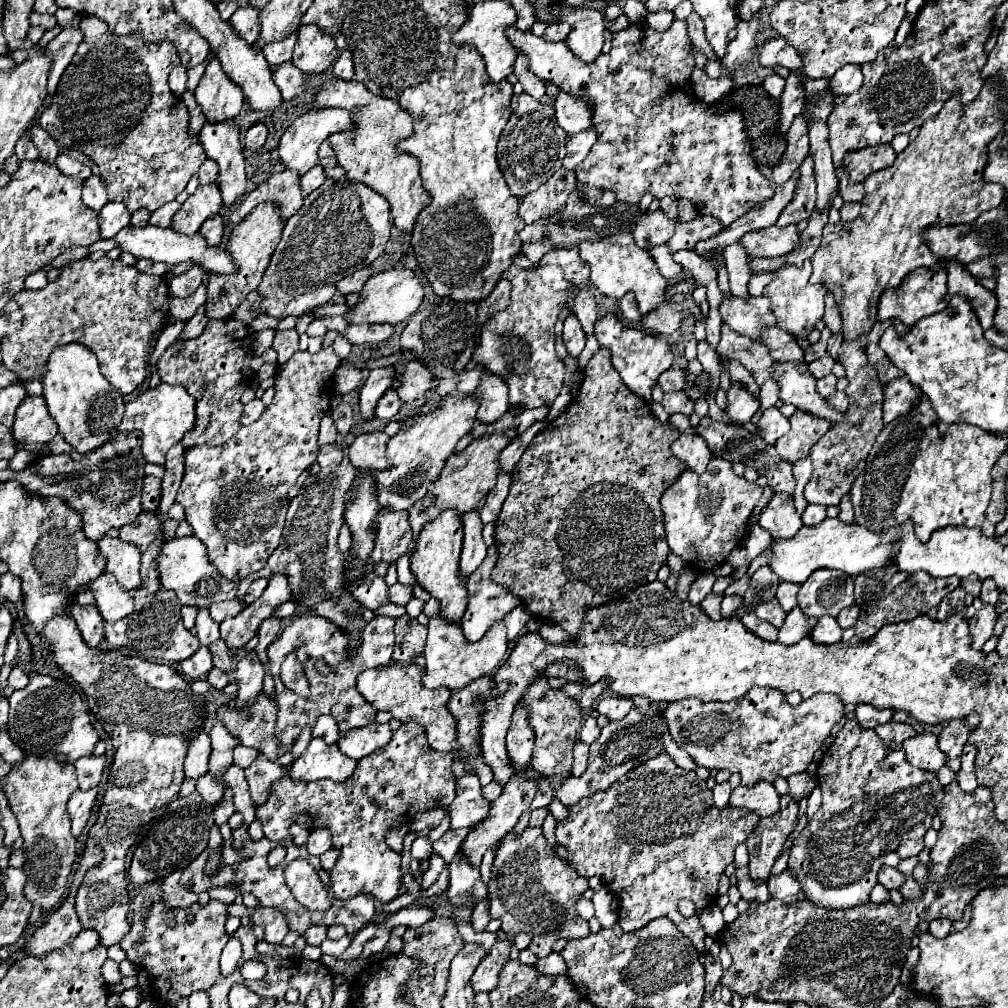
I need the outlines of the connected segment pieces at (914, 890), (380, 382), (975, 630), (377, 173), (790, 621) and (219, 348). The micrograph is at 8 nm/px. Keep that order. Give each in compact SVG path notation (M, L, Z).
M908 878L908 880L904 882L904 886L900 888L900 892L902 892L902 896L904 896L906 900L916 900L916 898L924 896L922 884L918 884L914 878Z
M374 368L364 380L360 388L360 416L364 420L370 420L374 416L374 408L380 396L384 396L384 392L392 384L392 376L394 376L392 372L394 372L392 368Z
M984 604L970 620L968 620L968 628L970 628L970 640L972 640L972 648L974 650L982 650L982 646L986 644L986 640L992 636L996 624L996 610L992 604Z
M324 80L320 90L314 94L312 108L328 106L344 108L350 112L352 120L356 120L356 128L352 128L352 132L336 132L336 136L328 138L332 150L340 158L342 168L346 170L346 176L380 192L390 202L394 226L402 232L412 232L416 216L430 202L430 194L422 186L418 160L406 152L396 150L396 142L412 134L412 118L400 108L398 102L372 94L358 80Z
M796 606L796 608L792 608L792 610L788 612L782 628L778 630L778 642L790 646L790 644L800 642L800 640L806 638L806 636L810 636L808 618L806 618L804 612Z
M228 318L222 322L212 322L212 328L214 330L206 328L194 340L170 344L158 360L158 374L162 382L172 386L182 384L188 390L188 394L196 398L196 426L182 438L182 444L186 448L220 446L238 432L238 420L242 414L240 396L252 380L252 350L248 324L236 318Z

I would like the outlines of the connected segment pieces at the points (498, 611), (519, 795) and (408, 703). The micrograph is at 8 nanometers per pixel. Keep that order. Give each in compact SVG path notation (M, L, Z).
M490 546L490 548L488 548L488 554L486 554L486 558L484 558L484 562L482 562L482 564L470 574L470 578L468 578L468 586L466 586L466 588L468 588L468 606L466 606L466 612L464 612L462 620L460 620L460 626L462 626L462 630L464 630L464 636L466 636L470 642L480 640L480 638L484 636L484 632L490 628L492 622L502 620L502 616L504 616L506 612L510 612L514 606L520 606L520 604L522 604L518 596L512 596L512 592L508 592L504 586L494 584L494 582L490 580L490 572L492 572L492 568L494 568L494 564L496 564L496 558L498 558L496 546Z
M520 768L518 774L514 774L514 776L510 778L510 782L504 786L502 794L492 802L492 806L490 806L490 814L486 816L486 820L482 820L480 824L476 824L474 830L468 834L468 838L464 840L464 844L462 844L462 852L466 854L466 858L468 858L474 866L480 864L484 852L486 852L490 846L494 846L498 840L502 840L502 838L504 838L504 836L516 826L520 814L526 812L526 810L530 808L530 802L532 802L534 794L536 794L536 788L538 788L538 780L534 780L534 778L526 778L524 772L526 772L526 768Z
M390 660L384 668L364 670L356 678L356 690L376 710L386 710L392 714L392 718L396 718L400 722L422 724L428 732L430 748L452 752L458 748L458 744L456 744L456 722L446 708L446 702L450 698L450 690L446 690L446 688L436 688L436 690L424 688L420 682L422 674L424 672L418 664L396 664L394 660Z

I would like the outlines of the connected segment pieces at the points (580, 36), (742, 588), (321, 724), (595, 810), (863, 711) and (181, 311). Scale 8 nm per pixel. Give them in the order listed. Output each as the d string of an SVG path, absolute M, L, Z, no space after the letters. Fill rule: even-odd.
M578 8L570 10L562 20L572 24L572 32L568 34L570 50L580 60L592 62L602 52L604 44L602 12L594 8Z
M744 574L740 580L734 580L734 582L726 588L726 594L740 594L740 596L744 596L746 590L748 590L748 586L750 586L750 576Z
M320 716L316 726L312 728L312 736L320 736L326 742L336 742L340 732L336 728L336 720L332 720L332 716Z
M664 752L632 768L632 772L624 774L606 792L596 792L580 800L576 806L570 806L568 812L568 818L556 826L556 840L568 846L572 852L568 862L580 872L580 876L600 876L604 886L616 896L620 904L618 924L622 930L632 932L646 926L650 920L664 916L692 940L698 952L704 952L706 932L698 922L698 912L716 902L720 874L730 862L734 862L736 846L748 838L758 822L756 814L732 806L724 810L716 808L706 782L698 778L696 772L676 766ZM684 898L696 904L696 914L690 918L684 918L678 912L678 902Z
M860 704L860 706L856 706L854 714L856 714L856 720L862 728L876 728L878 724L890 722L894 712L892 710L880 710L880 708L874 708L870 704Z
M206 280L202 282L202 286L190 296L190 298L174 298L170 296L170 314L182 322L190 320L196 310L206 302Z

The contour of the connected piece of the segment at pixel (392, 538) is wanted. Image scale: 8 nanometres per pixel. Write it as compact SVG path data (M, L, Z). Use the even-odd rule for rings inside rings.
M408 510L380 512L374 520L374 526L378 530L378 538L370 556L372 566L378 560L396 562L396 558L408 552L408 542L412 538L412 530L408 524Z

